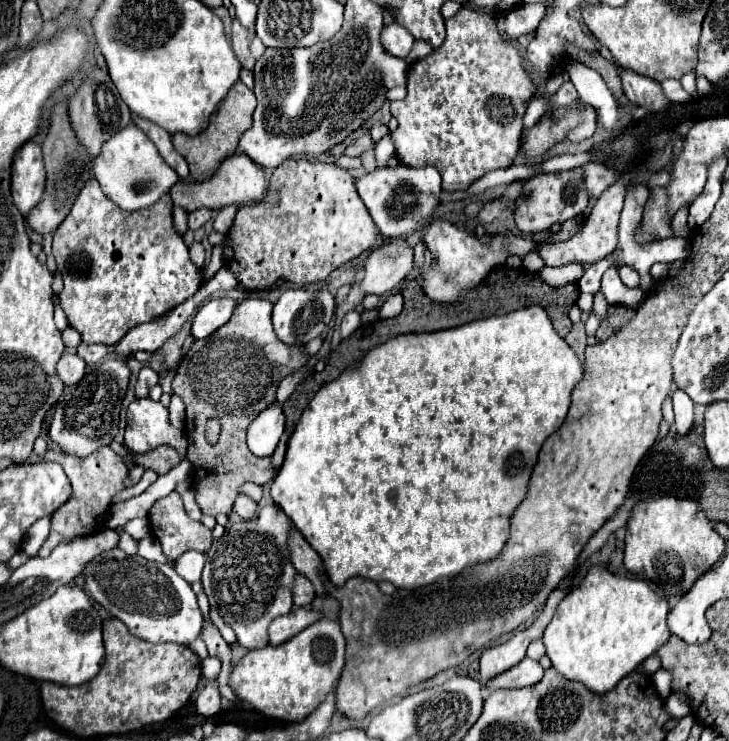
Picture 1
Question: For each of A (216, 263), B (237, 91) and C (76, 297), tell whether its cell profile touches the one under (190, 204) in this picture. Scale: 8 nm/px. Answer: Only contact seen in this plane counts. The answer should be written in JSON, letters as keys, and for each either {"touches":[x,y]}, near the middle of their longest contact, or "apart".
{"A":"apart","B":{"touches":[216,171]},"C":{"touches":[171,199]}}

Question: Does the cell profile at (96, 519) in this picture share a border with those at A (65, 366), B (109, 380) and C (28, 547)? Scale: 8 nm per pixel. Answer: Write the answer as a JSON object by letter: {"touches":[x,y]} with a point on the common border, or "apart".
{"A":"apart","B":{"touches":[81,456]},"C":{"touches":[47,536]}}

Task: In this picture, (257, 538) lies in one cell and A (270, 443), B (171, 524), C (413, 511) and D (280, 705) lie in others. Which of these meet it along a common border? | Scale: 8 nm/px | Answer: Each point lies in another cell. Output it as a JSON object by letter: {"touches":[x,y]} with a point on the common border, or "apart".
{"A":"apart","B":{"touches":[210,547]},"C":{"touches":[286,514]},"D":{"touches":[256,648]}}

